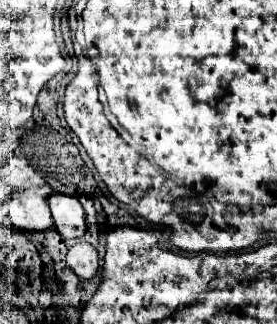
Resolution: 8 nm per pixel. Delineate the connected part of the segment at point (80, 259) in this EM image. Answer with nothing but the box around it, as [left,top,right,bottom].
[67,239,99,279]

